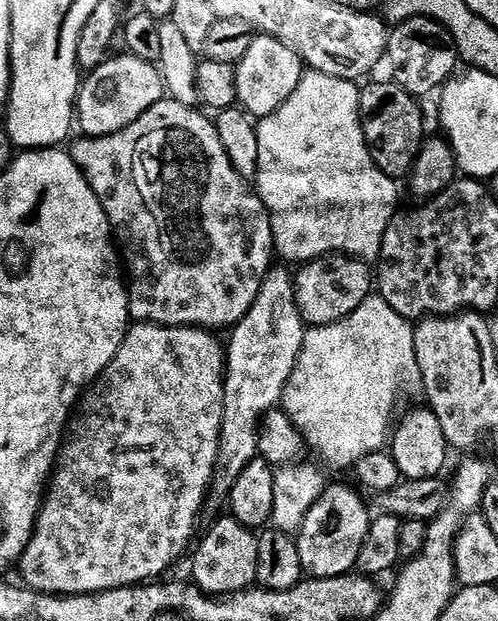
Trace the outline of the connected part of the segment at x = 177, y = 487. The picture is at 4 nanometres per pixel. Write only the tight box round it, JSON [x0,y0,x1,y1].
[17,323,225,595]

